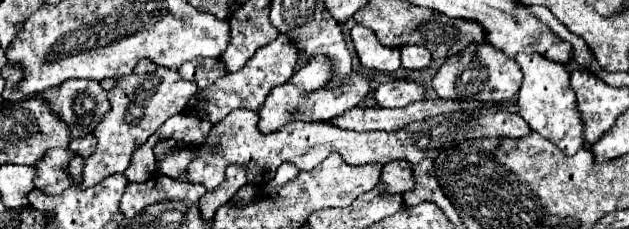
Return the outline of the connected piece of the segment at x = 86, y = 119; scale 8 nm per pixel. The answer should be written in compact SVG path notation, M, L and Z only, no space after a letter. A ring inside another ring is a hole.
M68 80L62 82L62 86L34 96L50 102L48 108L52 108L58 118L68 122L72 140L92 134L94 128L102 122L104 114L110 110L106 90L98 82L88 80Z

